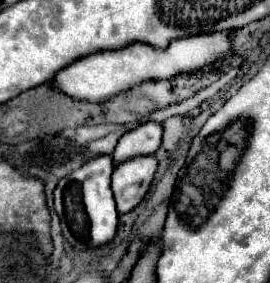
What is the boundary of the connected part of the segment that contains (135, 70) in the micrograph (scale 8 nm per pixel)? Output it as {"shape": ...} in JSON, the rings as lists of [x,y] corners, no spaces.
{"shape":[[[231,31],[203,35],[203,37],[189,37],[183,41],[173,41],[169,45],[169,49],[165,49],[165,51],[159,51],[145,43],[133,43],[121,51],[93,53],[89,57],[83,57],[79,61],[67,65],[63,69],[63,73],[57,73],[51,83],[55,85],[55,89],[67,93],[69,97],[85,99],[85,101],[93,101],[93,103],[105,101],[123,89],[139,85],[145,79],[169,79],[181,71],[193,71],[193,69],[213,63],[215,59],[223,57],[225,51],[229,49],[229,35],[231,35]]]}

